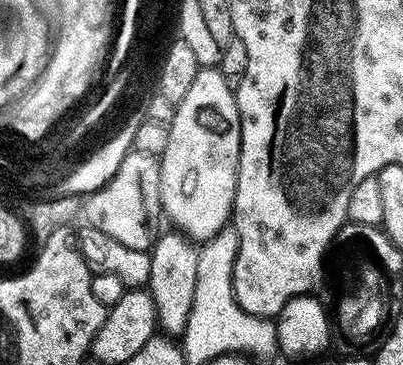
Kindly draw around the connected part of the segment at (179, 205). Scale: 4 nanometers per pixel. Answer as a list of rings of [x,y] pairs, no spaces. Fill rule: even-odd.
[[[201,67],[188,88],[187,95],[172,110],[173,122],[168,122],[167,147],[159,156],[161,162],[161,212],[170,226],[176,227],[194,243],[211,240],[230,224],[239,175],[241,120],[237,110],[237,94],[227,87],[219,68]]]

